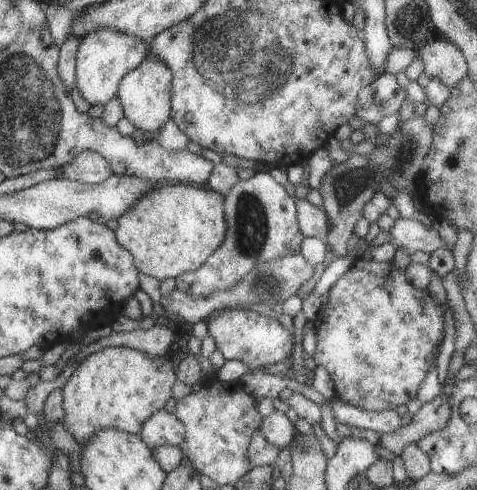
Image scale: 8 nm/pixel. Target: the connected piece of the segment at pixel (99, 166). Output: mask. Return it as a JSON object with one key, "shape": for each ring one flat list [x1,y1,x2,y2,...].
{"shape":[[83,151,73,162,58,169,61,170,58,179,82,183,102,183,113,174,109,163,95,151]]}

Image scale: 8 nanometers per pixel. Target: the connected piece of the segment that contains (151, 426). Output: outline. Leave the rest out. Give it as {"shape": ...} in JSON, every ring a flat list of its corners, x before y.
{"shape":[[161,409,144,422,139,436,150,448,180,446,185,436,185,427,173,413]]}

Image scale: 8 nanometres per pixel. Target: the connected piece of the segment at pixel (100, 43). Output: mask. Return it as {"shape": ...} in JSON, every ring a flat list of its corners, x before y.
{"shape":[[99,29,80,40,76,57,77,87,82,97,94,106,103,106,118,95,122,78,137,68,148,56,147,42,128,34]]}

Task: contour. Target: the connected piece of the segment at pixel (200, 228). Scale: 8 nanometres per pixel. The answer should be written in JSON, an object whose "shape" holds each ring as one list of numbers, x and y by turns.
{"shape":[[165,182,156,184,118,217,115,236,129,252,138,273,158,279,176,279,183,273,196,271,224,241,227,230,224,219,224,196,206,186]]}

